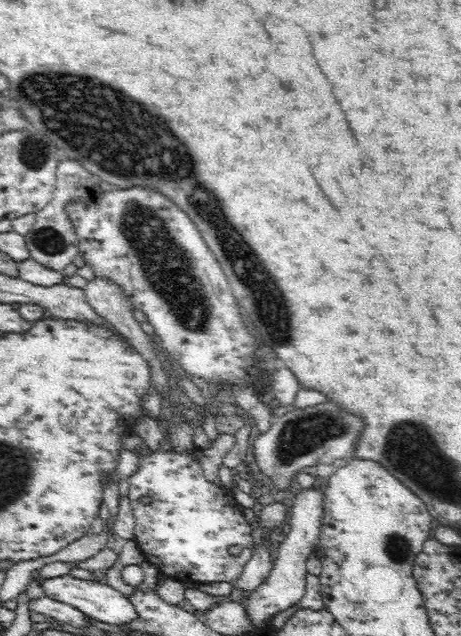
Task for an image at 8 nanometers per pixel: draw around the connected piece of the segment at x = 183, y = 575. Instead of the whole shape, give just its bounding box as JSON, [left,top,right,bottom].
[129,422,253,582]

